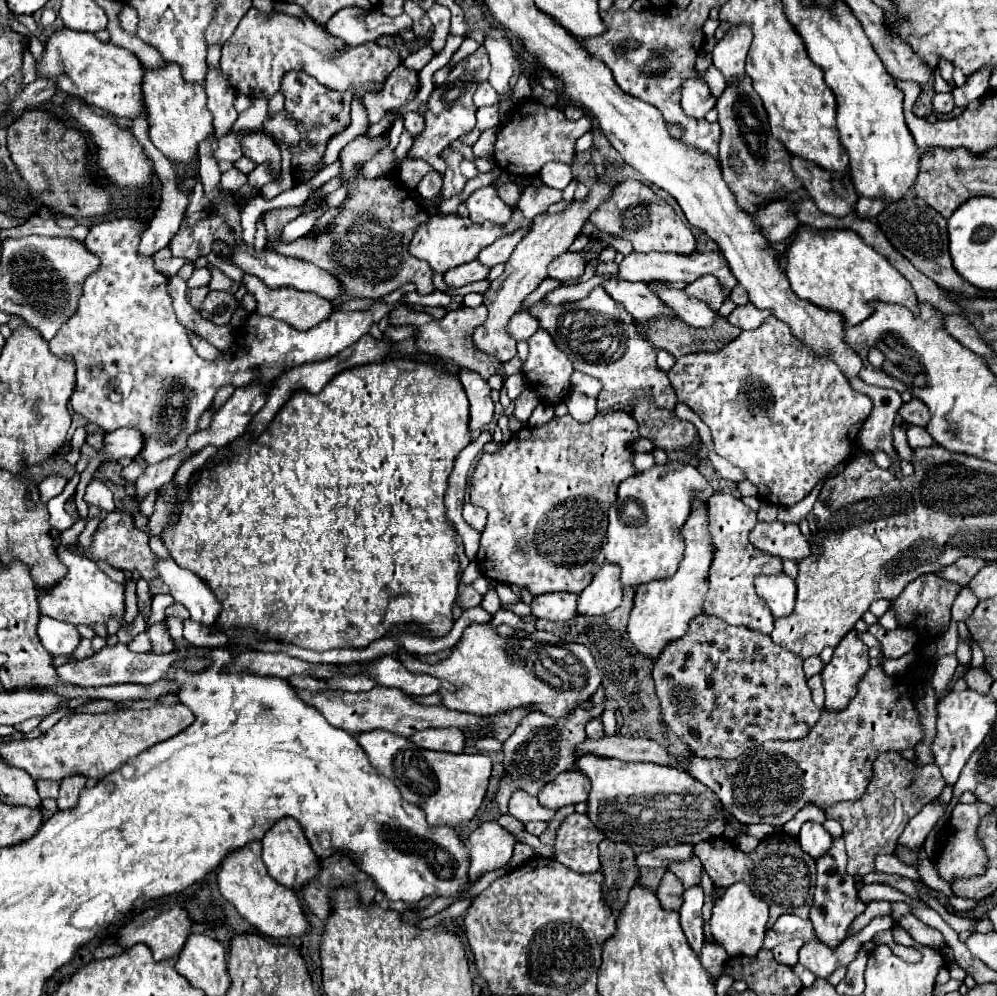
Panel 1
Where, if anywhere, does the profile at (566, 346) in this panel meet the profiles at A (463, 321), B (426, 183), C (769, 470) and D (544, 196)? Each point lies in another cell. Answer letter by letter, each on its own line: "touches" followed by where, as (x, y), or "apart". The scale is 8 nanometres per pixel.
A: apart
B: apart
C: touches (672, 386)
D: apart

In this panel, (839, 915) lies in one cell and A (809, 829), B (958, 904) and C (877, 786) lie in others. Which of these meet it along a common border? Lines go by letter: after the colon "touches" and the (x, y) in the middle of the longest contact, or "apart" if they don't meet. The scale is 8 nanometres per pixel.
A: touches (828, 851)
B: apart
C: touches (846, 861)

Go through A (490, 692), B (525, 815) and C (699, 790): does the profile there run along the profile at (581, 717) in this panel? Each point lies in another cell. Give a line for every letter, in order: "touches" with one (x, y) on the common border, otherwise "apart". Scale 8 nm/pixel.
A: touches (554, 717)
B: touches (516, 791)
C: touches (572, 764)

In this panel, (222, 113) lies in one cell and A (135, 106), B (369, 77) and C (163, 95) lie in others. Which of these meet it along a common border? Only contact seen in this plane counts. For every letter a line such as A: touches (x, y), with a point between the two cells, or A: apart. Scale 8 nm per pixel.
A: apart
B: touches (226, 80)
C: touches (209, 111)

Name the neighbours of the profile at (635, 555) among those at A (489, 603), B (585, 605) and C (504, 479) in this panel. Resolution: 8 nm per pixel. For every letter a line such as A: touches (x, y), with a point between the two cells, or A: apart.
A: apart
B: touches (618, 571)
C: touches (607, 514)

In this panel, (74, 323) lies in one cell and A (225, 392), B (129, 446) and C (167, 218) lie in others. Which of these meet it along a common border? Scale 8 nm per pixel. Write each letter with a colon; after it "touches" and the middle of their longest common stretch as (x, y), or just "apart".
A: touches (218, 389)
B: touches (137, 429)
C: touches (139, 244)

